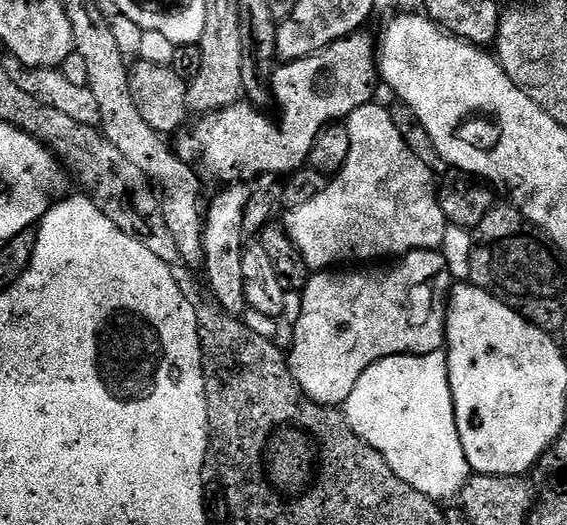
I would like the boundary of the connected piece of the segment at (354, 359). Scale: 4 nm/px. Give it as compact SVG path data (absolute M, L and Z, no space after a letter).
M439 249L411 251L396 258L384 271L326 269L312 274L301 292L303 304L291 339L289 362L297 385L315 403L339 409L353 393L353 385L373 365L394 355L428 355L443 351L447 341L447 300L453 280Z

